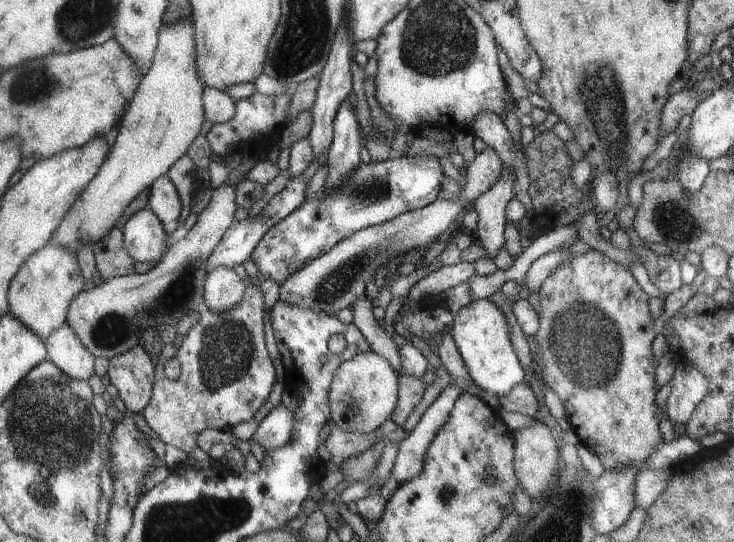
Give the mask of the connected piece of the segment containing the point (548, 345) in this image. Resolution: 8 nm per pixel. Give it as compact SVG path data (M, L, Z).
M589 250L585 254L571 254L569 252L567 260L561 262L559 268L553 270L553 274L547 276L547 280L539 288L539 310L537 310L537 314L539 314L539 328L529 338L531 346L539 348L539 354L537 354L537 364L539 364L537 376L539 376L539 380L543 380L543 384L547 388L551 388L559 396L563 412L565 412L565 418L571 424L571 430L575 432L577 440L583 446L591 448L591 452L595 452L599 456L605 472L611 472L617 466L621 466L621 468L623 466L635 466L635 456L637 454L643 460L661 442L659 426L657 426L657 420L655 420L655 406L653 406L653 396L655 396L655 356L651 352L651 342L653 342L653 336L655 336L653 318L649 316L647 296L645 296L645 292L641 292L641 288L637 286L637 282L633 278L635 276L631 276L629 268L625 268L621 264L615 264L613 260L609 260L605 254L601 254L597 250Z

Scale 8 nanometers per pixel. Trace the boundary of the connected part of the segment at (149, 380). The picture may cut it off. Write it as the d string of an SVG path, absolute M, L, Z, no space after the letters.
M141 346L115 360L109 360L109 378L119 390L127 410L137 416L141 416L141 412L151 404L155 384L159 382L155 358Z

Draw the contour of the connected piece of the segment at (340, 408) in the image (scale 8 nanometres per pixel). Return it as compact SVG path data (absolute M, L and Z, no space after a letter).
M367 350L357 354L353 360L343 362L341 368L335 372L335 380L329 392L329 406L331 406L331 420L337 424L337 428L343 428L345 432L357 432L357 434L373 434L377 428L391 418L397 398L399 398L399 378L401 372L397 372L389 360L375 350Z

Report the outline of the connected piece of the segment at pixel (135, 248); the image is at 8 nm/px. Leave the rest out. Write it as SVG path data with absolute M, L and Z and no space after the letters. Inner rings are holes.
M147 206L125 224L125 246L137 262L159 264L171 242L165 222Z

